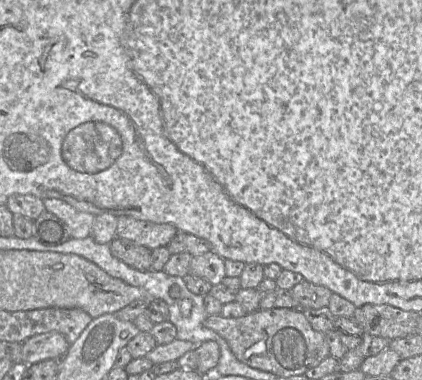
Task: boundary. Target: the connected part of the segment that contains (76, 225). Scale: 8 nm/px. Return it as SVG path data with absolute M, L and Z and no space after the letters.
M44 199L43 204L48 212L54 214L67 225L72 238L84 239L92 235L94 214L79 211L59 199Z

